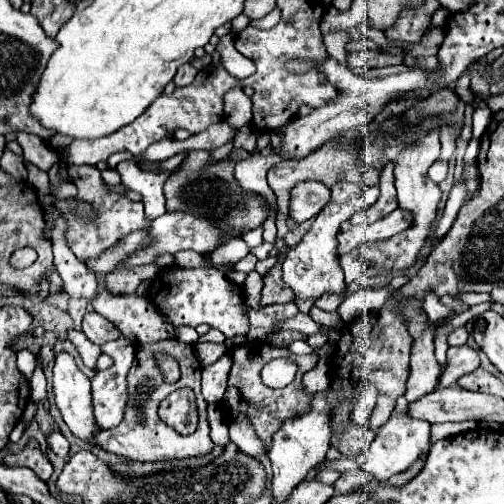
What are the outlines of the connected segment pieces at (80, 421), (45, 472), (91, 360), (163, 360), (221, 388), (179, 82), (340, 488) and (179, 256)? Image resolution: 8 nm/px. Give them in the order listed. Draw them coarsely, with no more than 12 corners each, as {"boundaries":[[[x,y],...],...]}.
{"boundaries":[[[56,353],[54,397],[70,431],[92,443],[90,379]],[[36,439],[16,457],[6,457],[12,467],[30,467],[42,481],[52,475],[52,463]],[[68,329],[84,365],[94,369],[102,349],[86,335]],[[158,355],[166,381],[178,381],[176,361],[166,355]],[[230,353],[202,369],[202,395],[208,403],[224,397]],[[190,63],[182,65],[174,75],[176,87],[188,87],[196,69]],[[354,469],[340,475],[334,483],[336,493],[348,493],[370,481],[366,469]],[[194,251],[176,253],[176,267],[208,267],[208,259]]]}

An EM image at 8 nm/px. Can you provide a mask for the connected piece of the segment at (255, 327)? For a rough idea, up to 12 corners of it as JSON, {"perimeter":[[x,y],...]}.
{"perimeter":[[296,303],[252,309],[248,341],[264,341],[278,321],[296,317]]}

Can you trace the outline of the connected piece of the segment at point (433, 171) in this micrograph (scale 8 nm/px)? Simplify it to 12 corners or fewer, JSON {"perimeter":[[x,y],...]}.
{"perimeter":[[436,161],[428,169],[428,179],[434,183],[446,177],[448,163]]}

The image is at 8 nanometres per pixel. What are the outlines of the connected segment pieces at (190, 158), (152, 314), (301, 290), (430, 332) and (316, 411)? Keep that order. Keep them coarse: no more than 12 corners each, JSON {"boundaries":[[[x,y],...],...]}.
{"boundaries":[[[186,151],[164,185],[166,211],[222,225],[222,245],[242,237],[226,219],[254,197],[236,177],[250,153],[222,161]],[[100,281],[94,311],[134,343],[176,337],[148,297],[112,295]],[[334,185],[282,263],[300,301],[346,291],[336,233],[378,187]],[[414,299],[398,309],[414,337],[406,399],[438,387],[434,325]],[[326,391],[270,441],[272,493],[284,501],[330,447]]]}

